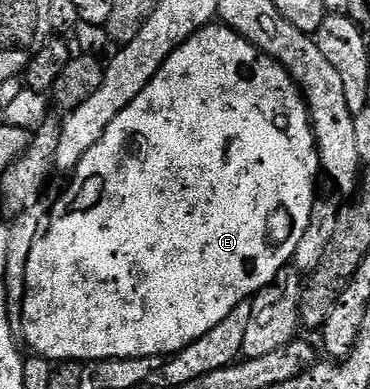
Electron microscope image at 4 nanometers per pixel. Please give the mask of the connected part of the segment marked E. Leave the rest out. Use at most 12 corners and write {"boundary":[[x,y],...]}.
{"boundary":[[195,31],[26,262],[49,361],[175,355],[295,260],[288,70]]}

